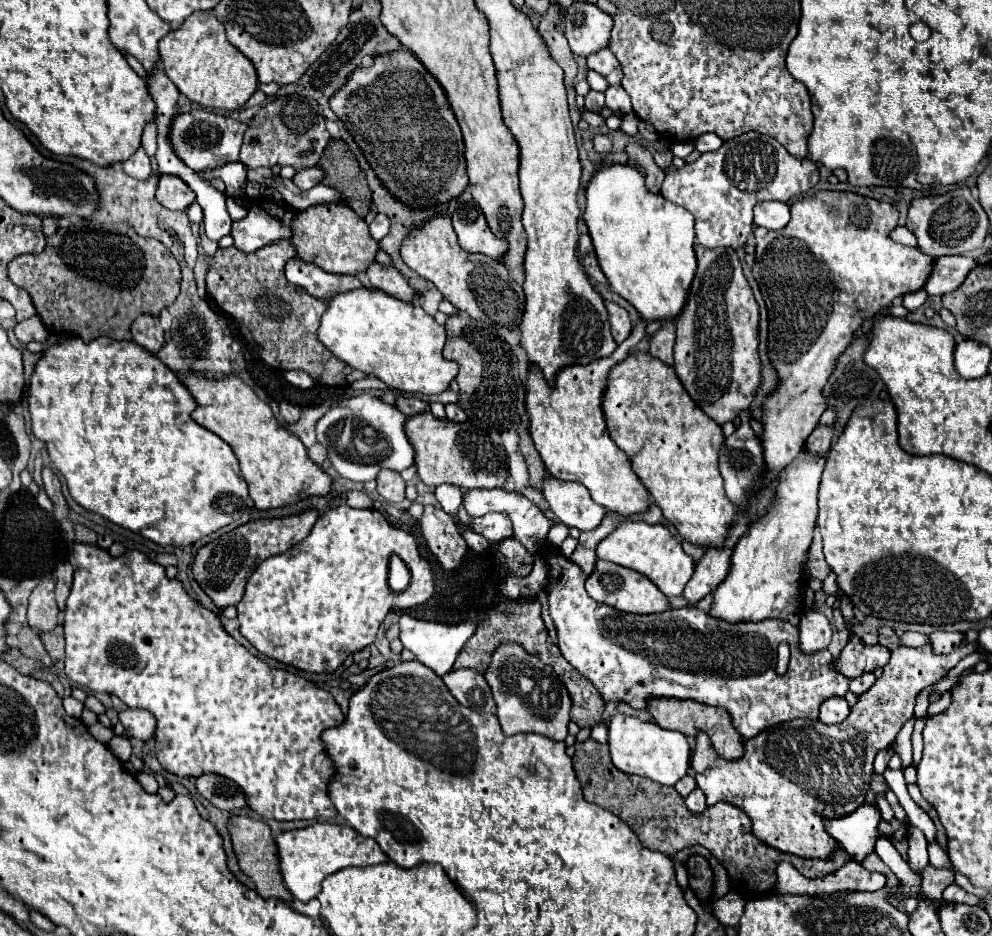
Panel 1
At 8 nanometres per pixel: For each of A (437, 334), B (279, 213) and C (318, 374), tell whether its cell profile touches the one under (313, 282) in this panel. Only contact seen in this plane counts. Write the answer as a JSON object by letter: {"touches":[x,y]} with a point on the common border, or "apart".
{"A":{"touches":[345,291]},"B":"apart","C":{"touches":[299,285]}}

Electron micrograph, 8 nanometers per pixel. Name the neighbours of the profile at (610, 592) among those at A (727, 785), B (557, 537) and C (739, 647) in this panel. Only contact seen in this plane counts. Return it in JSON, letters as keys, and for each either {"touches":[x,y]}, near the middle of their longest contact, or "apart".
{"A":"apart","B":"apart","C":{"touches":[615,607]}}

